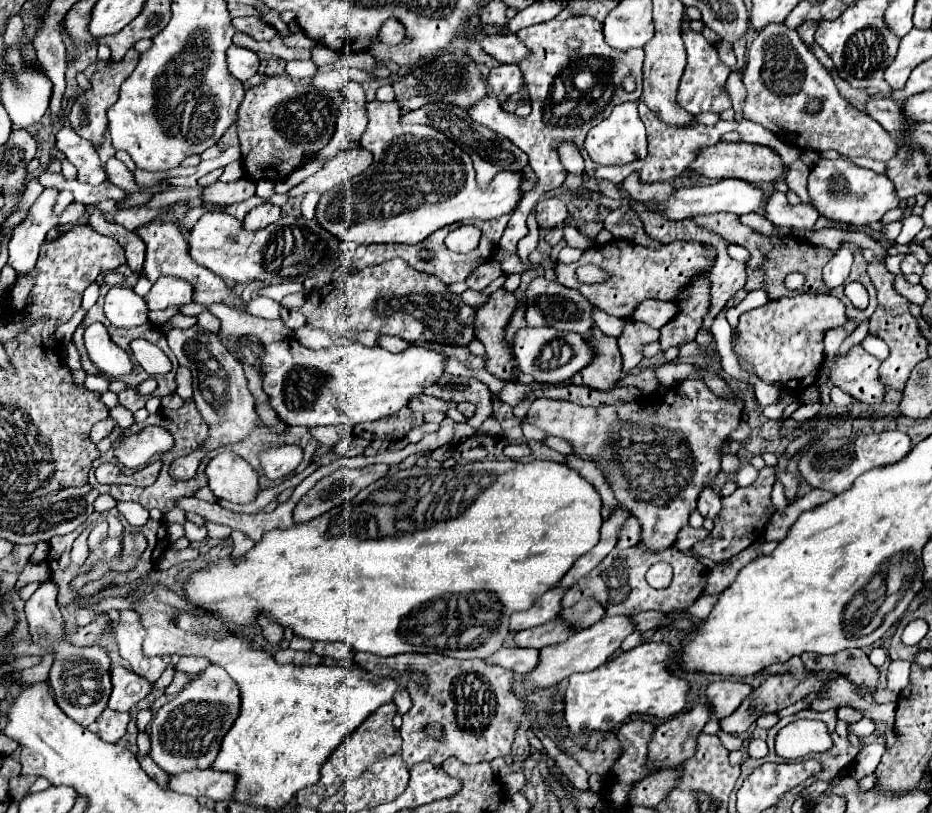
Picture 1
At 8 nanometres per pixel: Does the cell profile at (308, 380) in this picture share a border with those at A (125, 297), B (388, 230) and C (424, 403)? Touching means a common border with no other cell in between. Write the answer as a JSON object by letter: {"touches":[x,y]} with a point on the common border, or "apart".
{"A":"apart","B":"apart","C":{"touches":[413,397]}}

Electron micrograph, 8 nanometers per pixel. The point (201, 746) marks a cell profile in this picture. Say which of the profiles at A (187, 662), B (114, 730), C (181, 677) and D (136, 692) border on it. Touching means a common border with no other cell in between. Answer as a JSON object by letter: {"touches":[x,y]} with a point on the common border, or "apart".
{"A":{"touches":[202,670]},"B":"apart","C":{"touches":[185,685]},"D":"apart"}

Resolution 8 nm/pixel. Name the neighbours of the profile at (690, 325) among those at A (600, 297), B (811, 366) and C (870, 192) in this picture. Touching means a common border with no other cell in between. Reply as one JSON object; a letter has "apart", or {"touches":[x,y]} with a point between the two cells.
{"A":{"touches":[691,284]},"B":"apart","C":"apart"}

